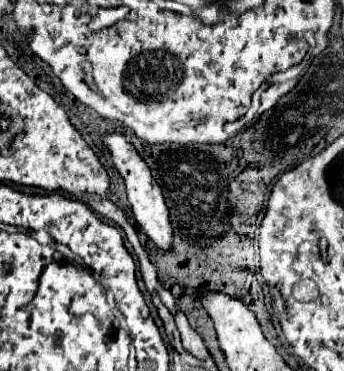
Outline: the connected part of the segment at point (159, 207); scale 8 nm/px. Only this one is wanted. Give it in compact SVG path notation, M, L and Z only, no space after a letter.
M107 133L107 135L103 137L103 143L105 143L107 149L111 151L111 159L113 159L113 163L115 163L115 169L119 171L119 175L121 175L123 181L125 181L127 197L129 197L129 203L131 203L131 211L133 211L133 217L135 217L139 229L141 229L157 247L161 247L161 249L171 247L173 227L171 227L171 221L169 221L169 211L167 211L163 193L159 191L159 185L155 183L155 179L153 179L153 175L151 175L151 169L149 169L147 163L141 159L141 155L135 151L135 147L125 139L125 135L121 135L121 133Z

